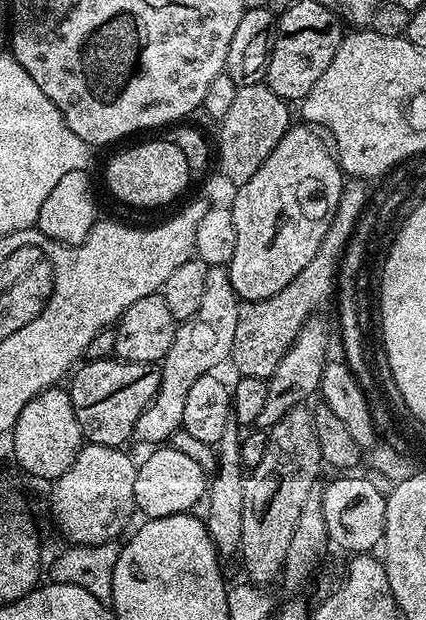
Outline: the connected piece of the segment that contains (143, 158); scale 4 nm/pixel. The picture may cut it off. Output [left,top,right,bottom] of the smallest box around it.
[105,139,191,209]

